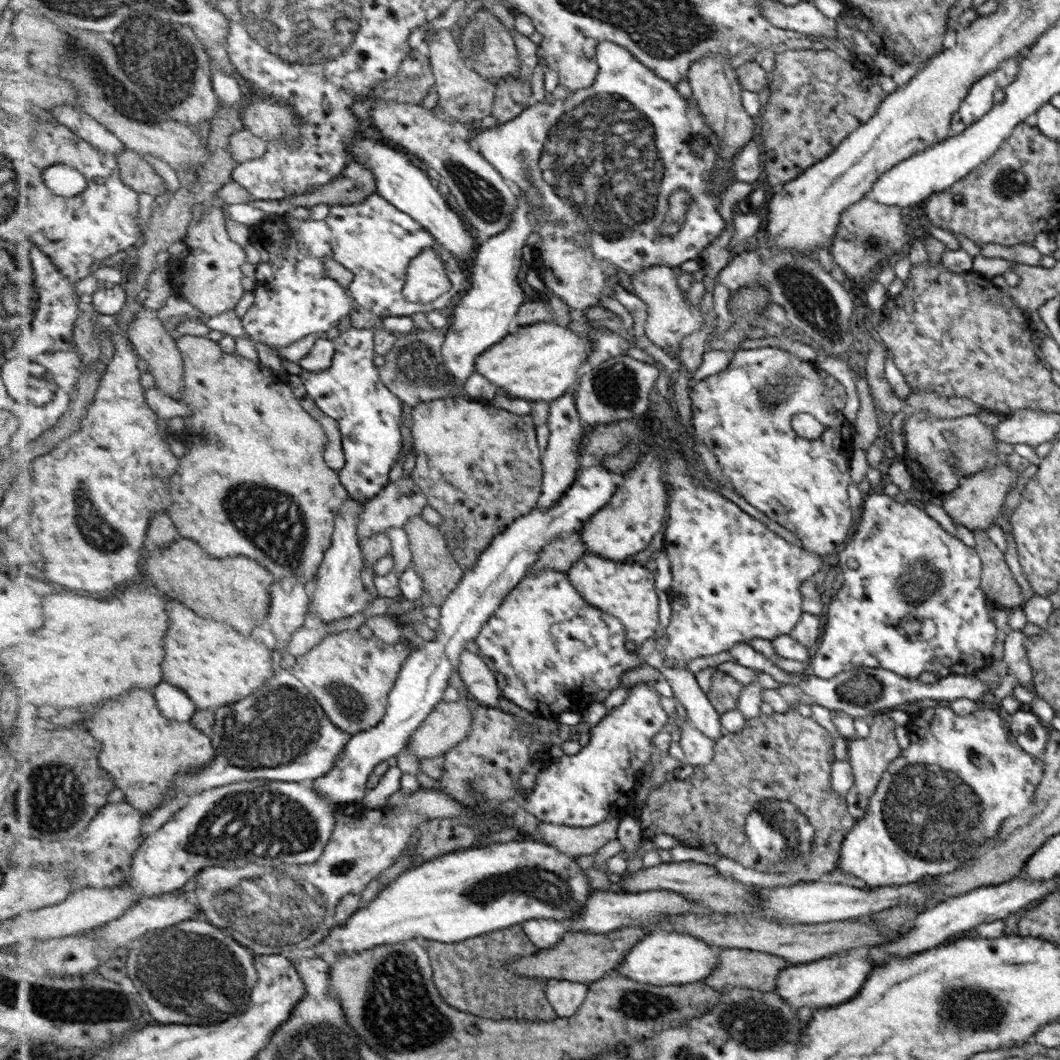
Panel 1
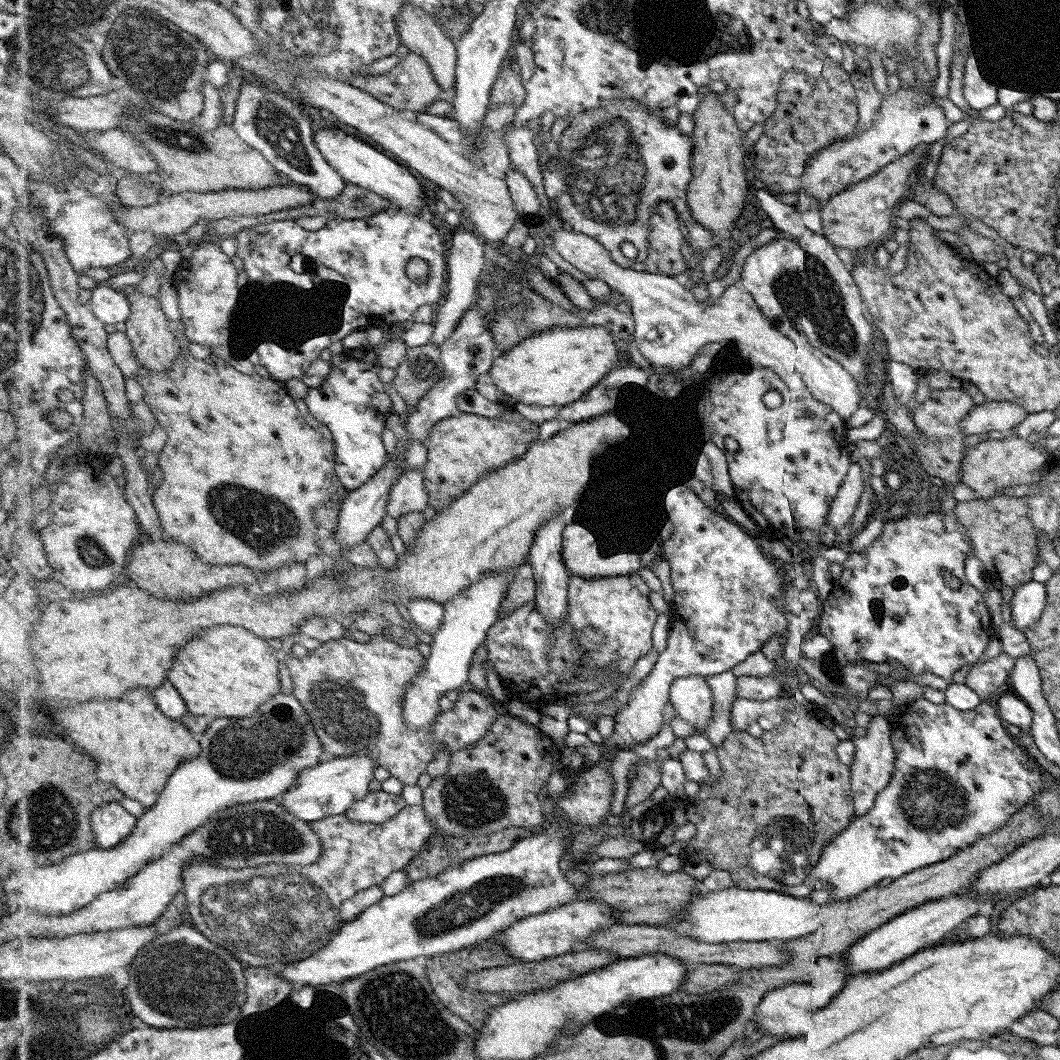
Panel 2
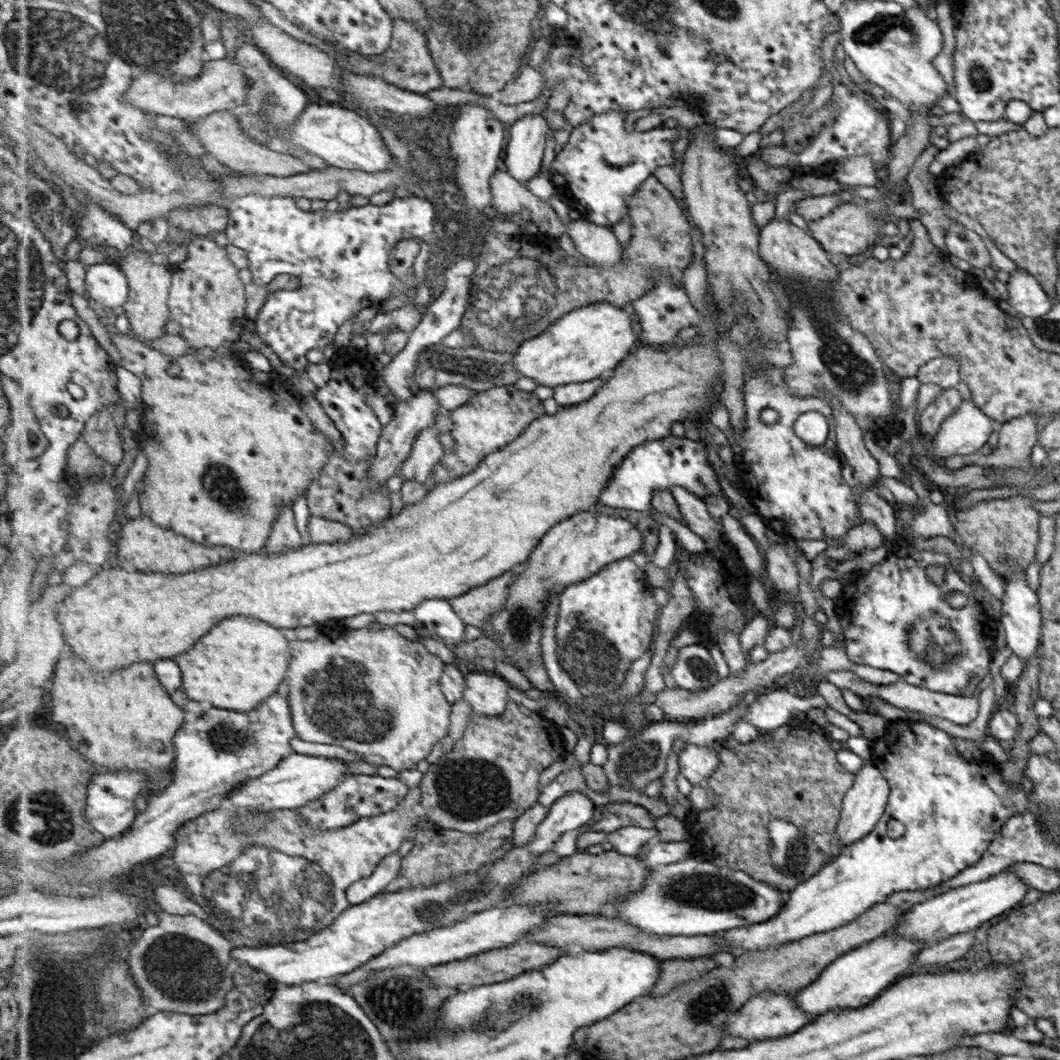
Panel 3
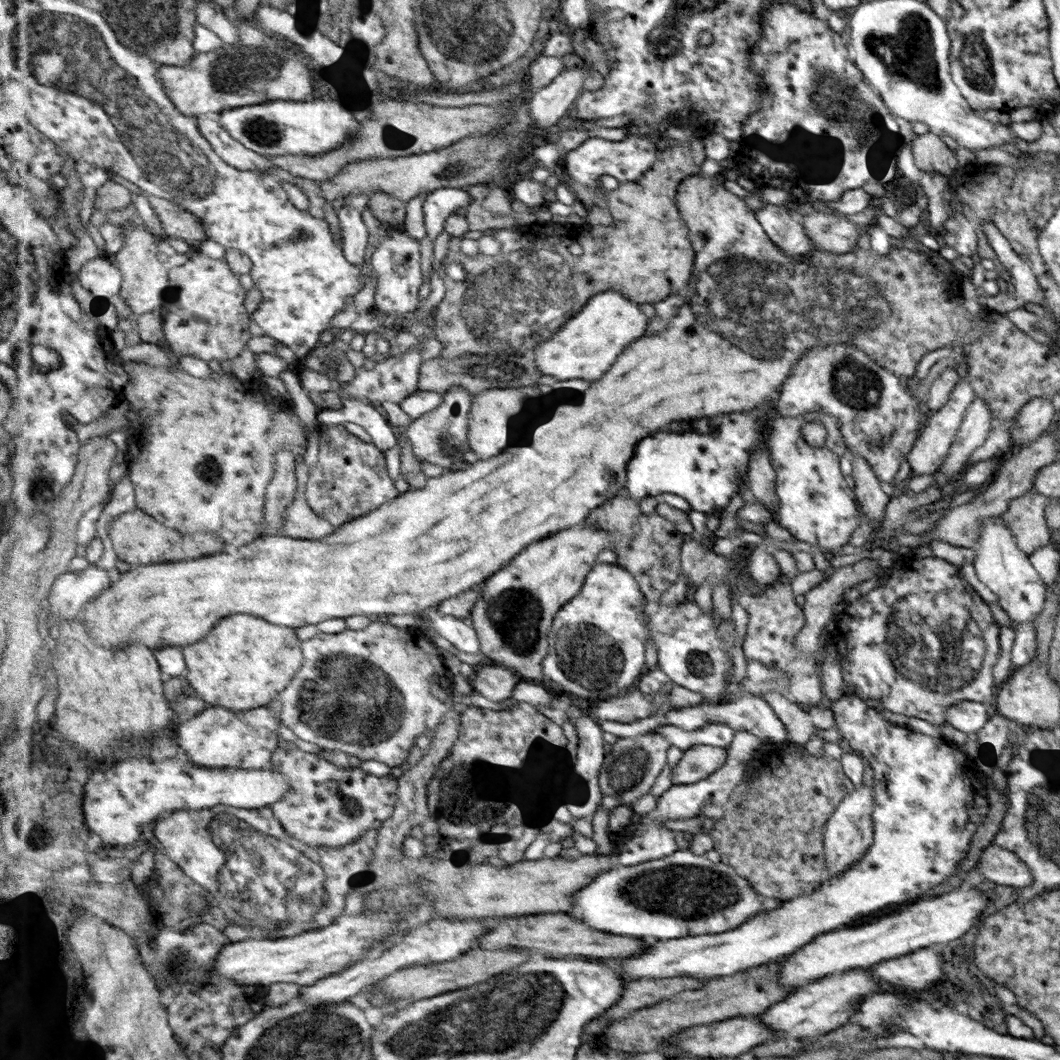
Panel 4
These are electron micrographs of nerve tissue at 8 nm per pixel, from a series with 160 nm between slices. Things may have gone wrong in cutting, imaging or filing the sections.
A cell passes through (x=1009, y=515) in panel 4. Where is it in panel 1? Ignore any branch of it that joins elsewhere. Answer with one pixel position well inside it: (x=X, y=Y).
(x=1004, y=592)

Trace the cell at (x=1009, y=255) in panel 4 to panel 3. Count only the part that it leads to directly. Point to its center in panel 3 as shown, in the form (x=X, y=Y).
(x=1025, y=295)

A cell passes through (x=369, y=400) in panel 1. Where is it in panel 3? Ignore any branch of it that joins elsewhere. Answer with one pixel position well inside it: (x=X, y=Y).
(x=345, y=398)

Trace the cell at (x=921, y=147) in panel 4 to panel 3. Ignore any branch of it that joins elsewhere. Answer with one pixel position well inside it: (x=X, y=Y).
(x=926, y=199)

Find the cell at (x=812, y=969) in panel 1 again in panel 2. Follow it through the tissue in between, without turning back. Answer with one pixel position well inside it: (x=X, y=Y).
(x=804, y=1009)

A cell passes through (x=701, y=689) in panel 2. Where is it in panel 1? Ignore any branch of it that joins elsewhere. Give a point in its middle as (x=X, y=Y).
(x=701, y=713)

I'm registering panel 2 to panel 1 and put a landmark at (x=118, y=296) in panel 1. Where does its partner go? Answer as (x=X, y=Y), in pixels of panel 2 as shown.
(x=118, y=308)

